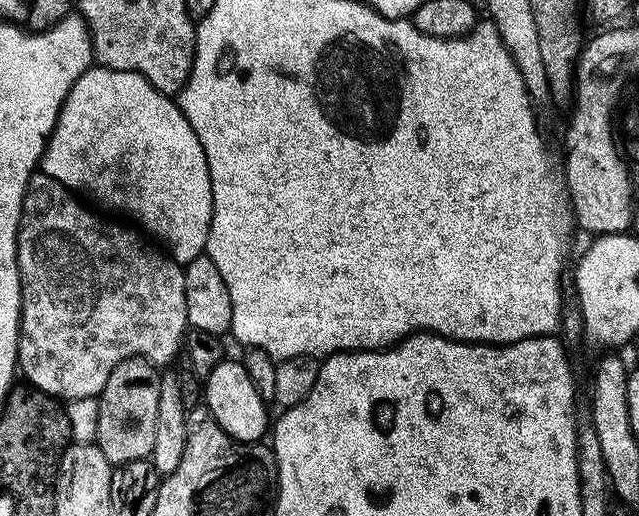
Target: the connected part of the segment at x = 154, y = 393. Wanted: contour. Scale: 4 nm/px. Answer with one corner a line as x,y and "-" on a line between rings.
140,356
120,361
108,377
98,401
96,442
111,465
145,459
156,442
156,412
160,406
162,375
155,364

